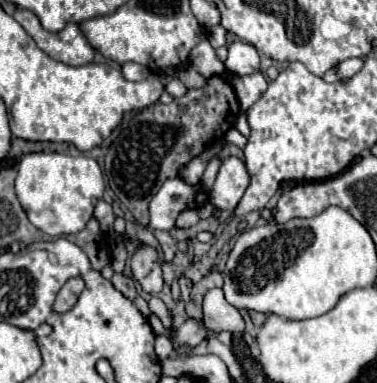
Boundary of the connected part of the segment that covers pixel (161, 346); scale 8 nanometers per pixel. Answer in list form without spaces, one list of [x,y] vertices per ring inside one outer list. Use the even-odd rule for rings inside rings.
[[[155,335],[155,353],[159,359],[169,357],[169,339],[165,335]]]

